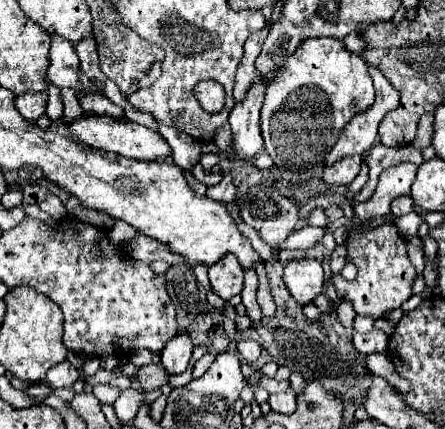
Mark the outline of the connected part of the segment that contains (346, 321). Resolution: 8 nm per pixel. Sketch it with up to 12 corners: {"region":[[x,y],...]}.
{"region":[[346,298],[340,300],[336,308],[338,320],[352,334],[354,312],[352,304]]}

